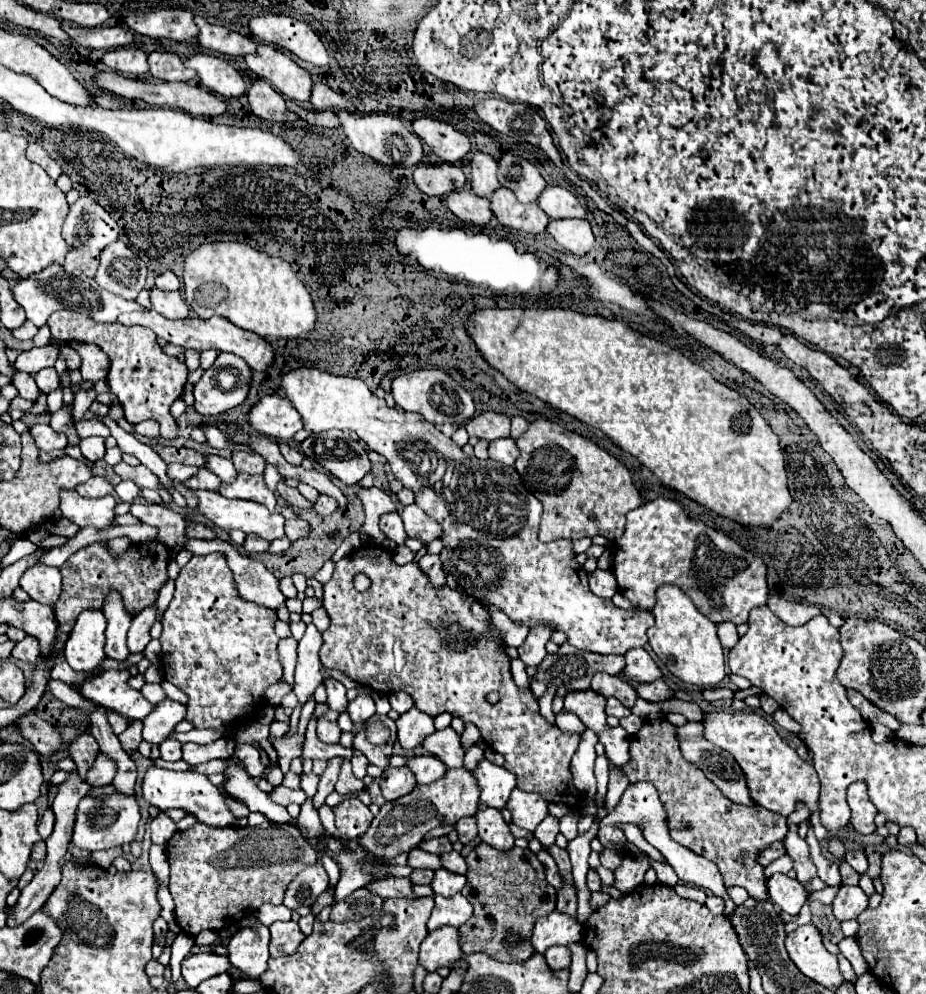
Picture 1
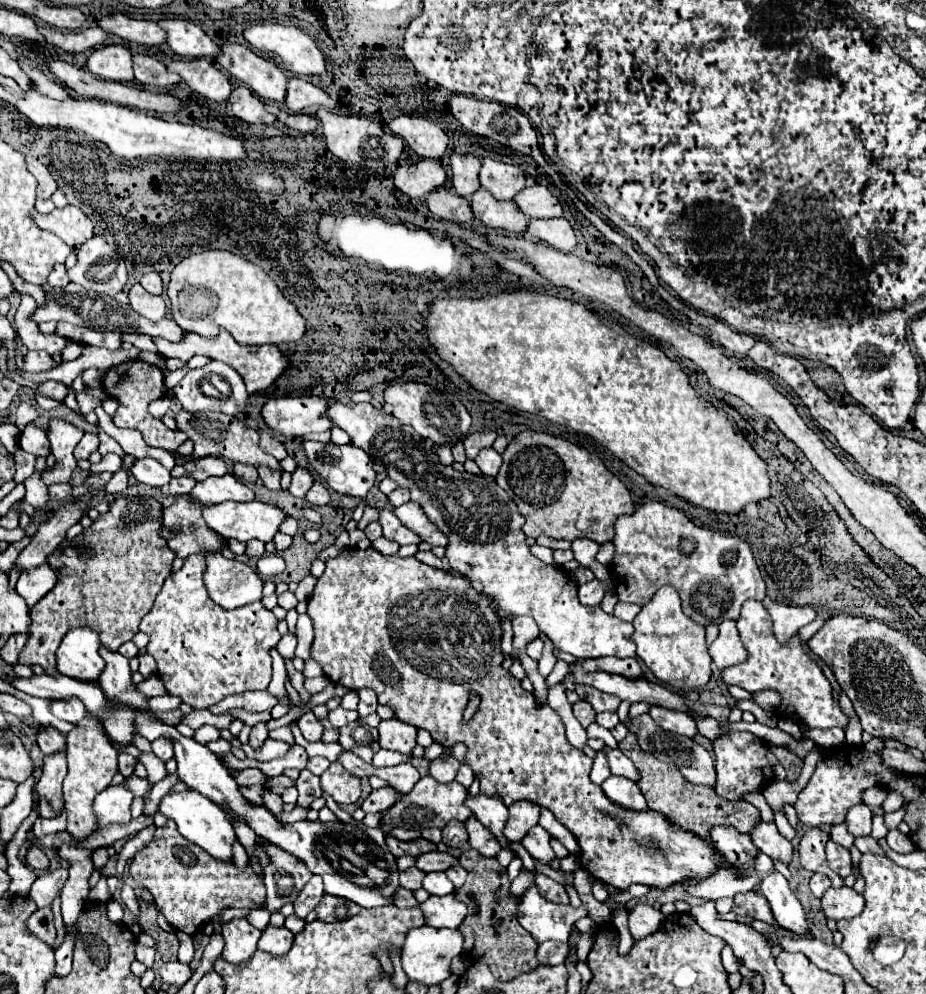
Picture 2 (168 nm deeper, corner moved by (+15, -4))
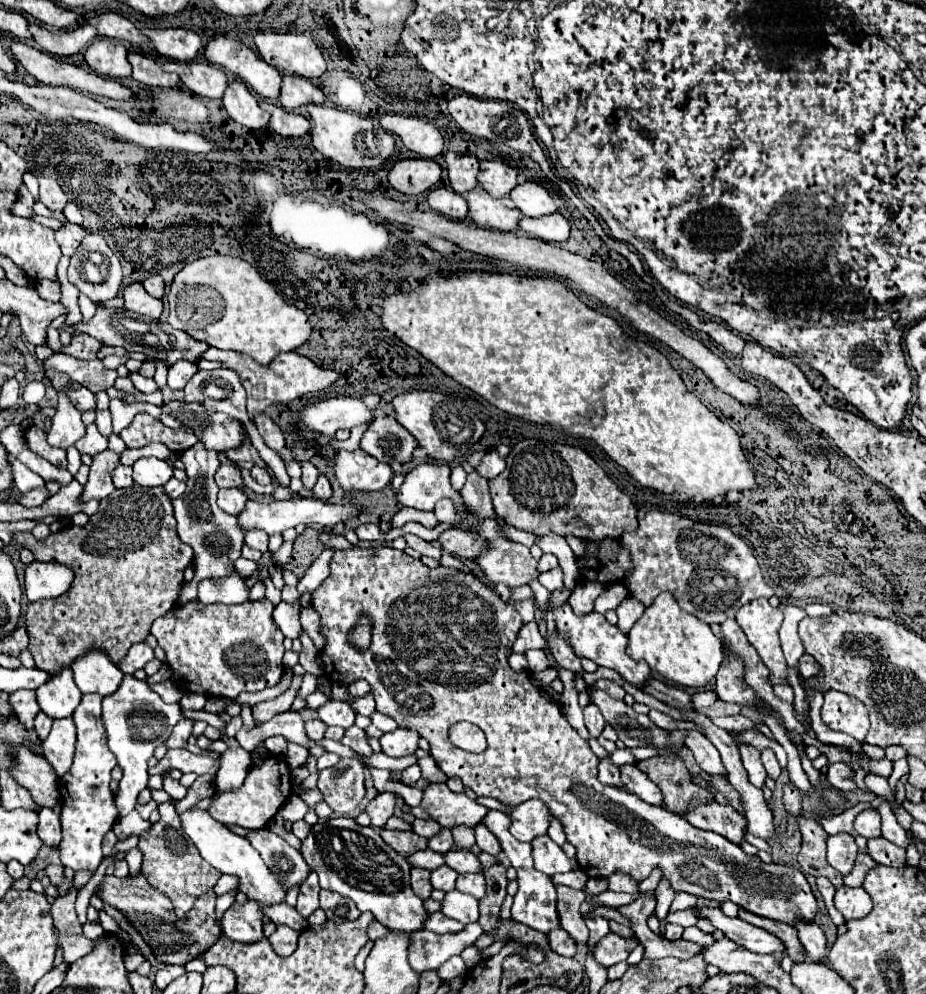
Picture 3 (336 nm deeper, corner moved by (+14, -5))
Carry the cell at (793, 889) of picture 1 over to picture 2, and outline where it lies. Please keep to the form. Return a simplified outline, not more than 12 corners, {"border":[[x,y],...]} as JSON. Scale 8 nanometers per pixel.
{"border":[[781,873],[767,875],[759,893],[781,927],[809,931],[803,907]]}

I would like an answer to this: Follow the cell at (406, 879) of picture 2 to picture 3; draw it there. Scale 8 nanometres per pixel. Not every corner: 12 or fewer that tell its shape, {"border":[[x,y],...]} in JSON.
{"border":[[412,868],[412,890],[418,898],[428,900],[430,870]]}

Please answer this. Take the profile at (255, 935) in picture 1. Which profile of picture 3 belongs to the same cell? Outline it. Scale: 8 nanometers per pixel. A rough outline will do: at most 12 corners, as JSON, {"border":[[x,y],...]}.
{"border":[[234,902],[222,916],[224,936],[236,942],[262,938],[256,902]]}

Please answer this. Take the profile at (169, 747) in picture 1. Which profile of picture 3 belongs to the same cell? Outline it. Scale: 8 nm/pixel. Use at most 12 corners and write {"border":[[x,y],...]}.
{"border":[[186,718],[174,726],[168,748],[184,748],[188,744],[192,726]]}

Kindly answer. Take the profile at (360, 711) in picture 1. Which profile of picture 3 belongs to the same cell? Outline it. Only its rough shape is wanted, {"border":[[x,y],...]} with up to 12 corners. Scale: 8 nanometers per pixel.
{"border":[[328,700],[318,716],[328,726],[350,728],[356,712],[348,702]]}

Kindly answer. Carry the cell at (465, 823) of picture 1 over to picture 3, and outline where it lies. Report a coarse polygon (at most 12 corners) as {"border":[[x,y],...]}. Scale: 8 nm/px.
{"border":[[454,826],[454,846],[470,850],[476,844],[474,830]]}

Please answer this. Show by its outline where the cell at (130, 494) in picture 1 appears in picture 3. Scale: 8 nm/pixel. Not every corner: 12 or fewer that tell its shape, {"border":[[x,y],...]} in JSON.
{"border":[[118,466],[112,474],[116,488],[132,486],[132,466]]}

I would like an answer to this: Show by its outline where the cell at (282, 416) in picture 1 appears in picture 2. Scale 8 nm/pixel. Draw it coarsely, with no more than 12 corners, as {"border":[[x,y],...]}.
{"border":[[321,397],[269,399],[261,417],[277,435],[333,427]]}

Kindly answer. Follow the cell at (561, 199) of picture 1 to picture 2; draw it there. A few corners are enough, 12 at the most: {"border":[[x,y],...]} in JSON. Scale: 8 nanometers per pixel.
{"border":[[545,185],[525,187],[515,203],[527,217],[563,217]]}

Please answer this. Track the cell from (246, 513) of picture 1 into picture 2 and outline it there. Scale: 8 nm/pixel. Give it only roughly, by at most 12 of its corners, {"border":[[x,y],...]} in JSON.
{"border":[[261,501],[207,505],[225,539],[271,541],[285,511]]}

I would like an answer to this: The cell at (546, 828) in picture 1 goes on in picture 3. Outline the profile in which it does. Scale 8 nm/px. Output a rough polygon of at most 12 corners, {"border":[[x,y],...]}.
{"border":[[550,838],[532,842],[536,870],[546,876],[578,868]]}

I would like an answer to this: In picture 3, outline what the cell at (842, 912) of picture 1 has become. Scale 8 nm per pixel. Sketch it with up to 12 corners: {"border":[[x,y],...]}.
{"border":[[838,888],[834,904],[846,920],[864,918],[872,898],[864,888]]}

